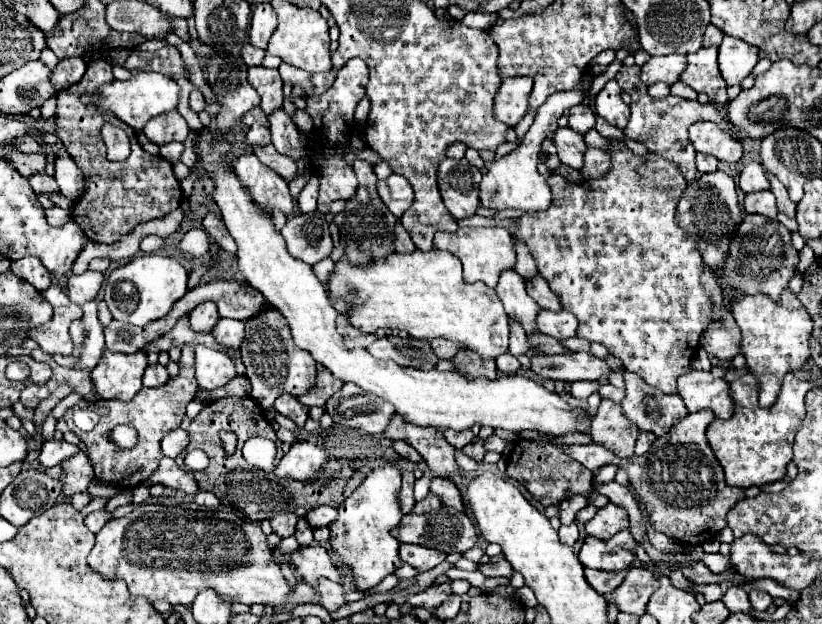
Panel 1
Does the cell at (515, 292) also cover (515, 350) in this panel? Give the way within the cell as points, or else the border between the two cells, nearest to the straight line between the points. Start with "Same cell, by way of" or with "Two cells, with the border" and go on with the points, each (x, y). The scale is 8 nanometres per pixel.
Two cells, with the border (509, 319), (518, 321), (518, 324), (522, 325), (523, 331), (527, 334), (527, 336)

